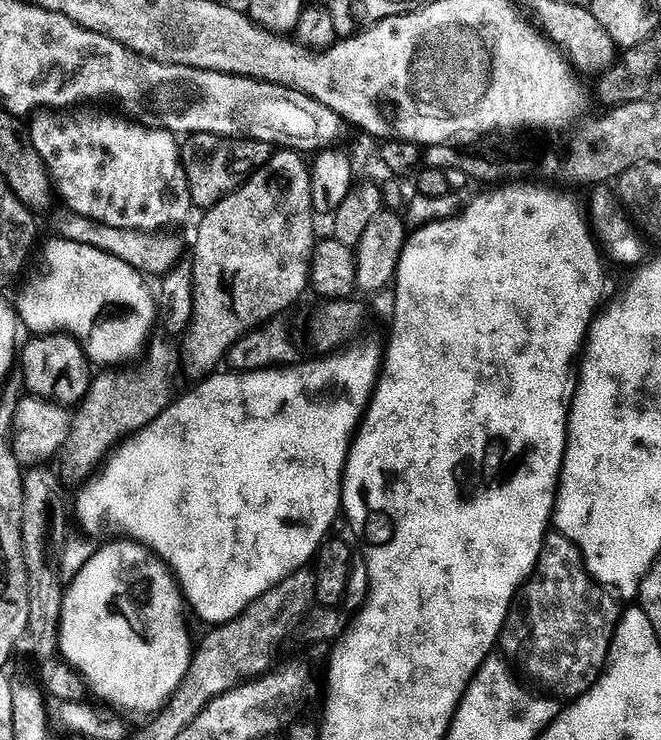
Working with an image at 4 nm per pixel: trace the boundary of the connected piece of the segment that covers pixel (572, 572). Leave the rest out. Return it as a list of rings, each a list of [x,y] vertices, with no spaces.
[[[563,534],[549,535],[545,550],[540,555],[540,564],[522,596],[524,609],[520,612],[520,625],[517,628],[509,627],[503,633],[498,655],[518,668],[520,664],[519,671],[522,676],[524,671],[523,679],[531,685],[533,696],[561,706],[567,705],[595,686],[608,666],[612,655],[612,639],[616,637],[616,627],[622,615],[621,605],[616,605],[615,599],[617,597],[609,589],[593,580],[588,567],[584,565],[584,555],[574,541],[568,540]]]

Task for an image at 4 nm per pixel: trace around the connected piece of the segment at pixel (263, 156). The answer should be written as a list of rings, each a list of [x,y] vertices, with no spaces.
[[[193,135],[195,145],[182,148],[182,163],[194,189],[194,200],[207,210],[231,192],[237,192],[256,169],[272,157],[273,145],[266,141],[248,139],[223,139],[211,135]]]

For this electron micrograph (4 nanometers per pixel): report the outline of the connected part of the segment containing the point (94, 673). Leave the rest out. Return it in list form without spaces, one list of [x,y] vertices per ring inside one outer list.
[[[128,538],[115,542],[117,544],[108,544],[105,548],[97,547],[90,562],[67,585],[58,652],[80,673],[93,697],[101,696],[96,698],[105,705],[115,706],[121,713],[137,712],[148,718],[167,705],[186,678],[194,653],[194,640],[192,642],[188,624],[184,621],[186,600],[172,569],[145,545]]]

